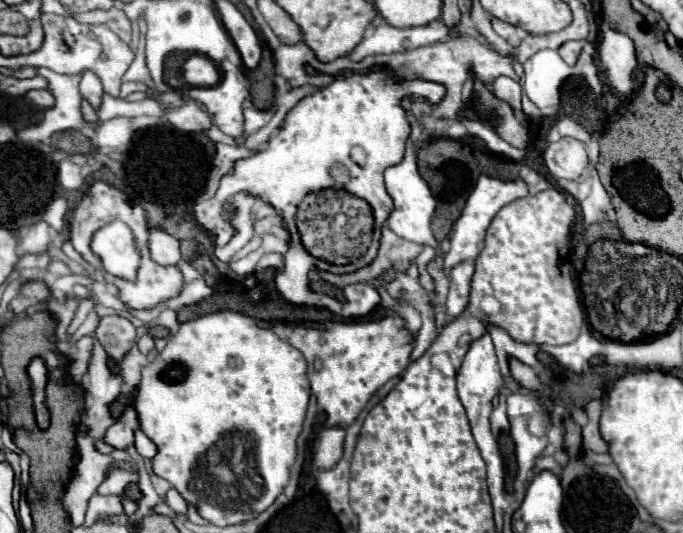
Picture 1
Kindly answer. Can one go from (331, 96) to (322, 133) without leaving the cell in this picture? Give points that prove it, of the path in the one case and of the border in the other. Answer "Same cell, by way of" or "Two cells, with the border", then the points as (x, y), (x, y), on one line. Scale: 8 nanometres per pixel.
Same cell, by way of (327, 115)

